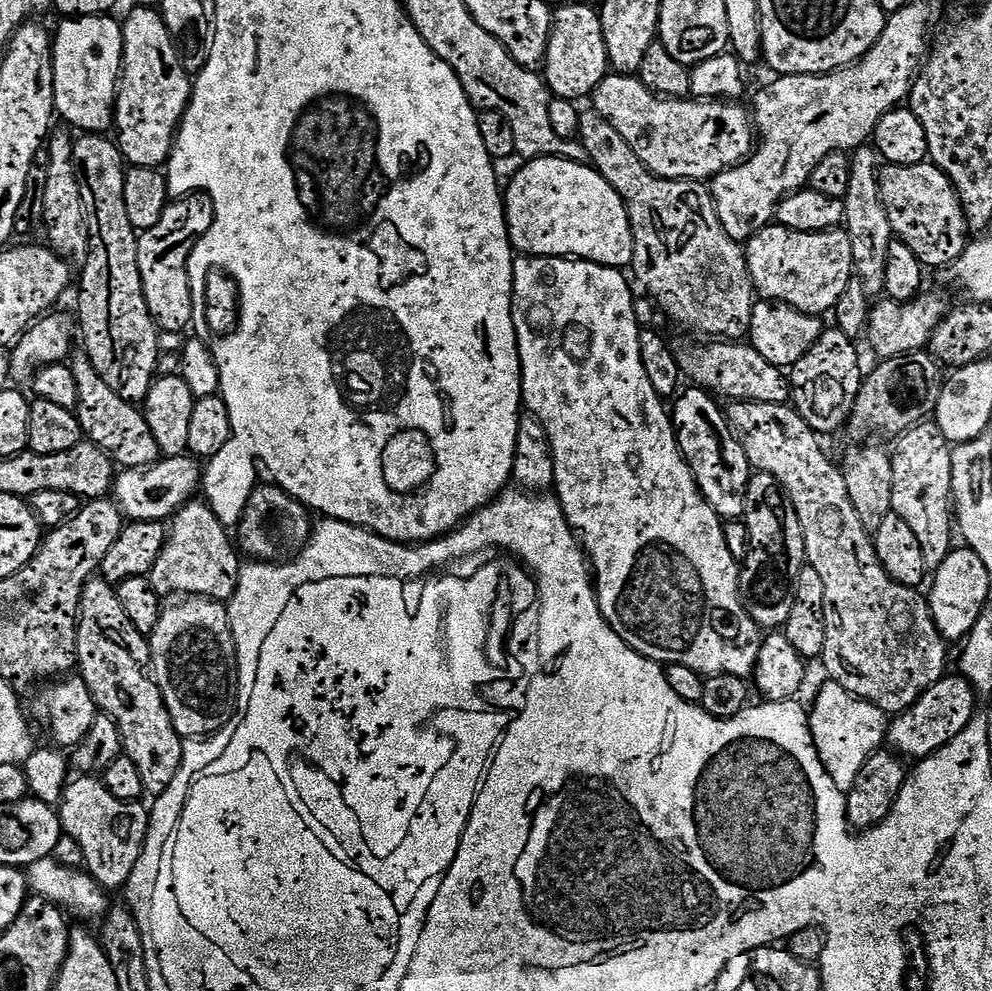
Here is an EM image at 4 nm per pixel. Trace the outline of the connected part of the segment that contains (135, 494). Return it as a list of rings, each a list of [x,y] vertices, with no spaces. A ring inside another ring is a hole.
[[[189,455],[165,457],[149,468],[128,468],[117,473],[112,496],[129,521],[164,522],[195,497],[202,484],[202,468]]]

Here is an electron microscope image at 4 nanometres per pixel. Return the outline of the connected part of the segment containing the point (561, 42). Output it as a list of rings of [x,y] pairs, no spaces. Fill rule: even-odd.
[[[564,4],[560,9],[557,7],[552,14],[548,52],[542,65],[542,79],[549,93],[560,100],[591,97],[609,72],[606,38],[602,34],[599,11],[588,4]]]

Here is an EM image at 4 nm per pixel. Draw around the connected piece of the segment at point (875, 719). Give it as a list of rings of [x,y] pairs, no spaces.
[[[828,678],[820,688],[816,709],[810,712],[812,740],[816,743],[822,766],[845,794],[852,789],[865,762],[883,745],[880,743],[886,740],[886,714],[880,708],[869,707],[867,716],[863,712],[865,708],[864,701],[852,696],[841,684]]]

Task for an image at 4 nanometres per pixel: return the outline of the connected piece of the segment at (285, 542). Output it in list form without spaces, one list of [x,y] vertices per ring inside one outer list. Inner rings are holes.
[[[269,482],[263,486],[257,487],[252,493],[248,508],[245,509],[242,517],[242,527],[244,526],[242,552],[245,557],[248,555],[248,558],[256,562],[271,561],[279,557],[276,556],[279,552],[295,553],[298,546],[308,543],[314,527],[309,509],[299,504],[289,492],[284,492]]]

